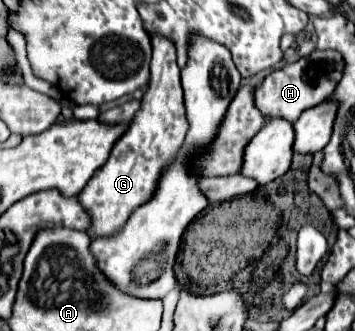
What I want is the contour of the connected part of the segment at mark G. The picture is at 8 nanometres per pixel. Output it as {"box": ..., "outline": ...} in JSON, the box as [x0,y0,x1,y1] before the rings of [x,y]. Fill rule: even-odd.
{"box":[76,36,188,238],"outline":[[[152,36],[152,66],[148,90],[140,98],[140,110],[128,124],[128,134],[112,146],[108,162],[96,170],[88,186],[76,196],[90,216],[90,238],[112,236],[122,230],[132,210],[140,208],[156,192],[156,182],[164,174],[164,166],[176,158],[184,134],[188,132],[188,118],[184,114],[184,92],[180,86],[180,68],[176,64],[174,44],[164,36]]]}

